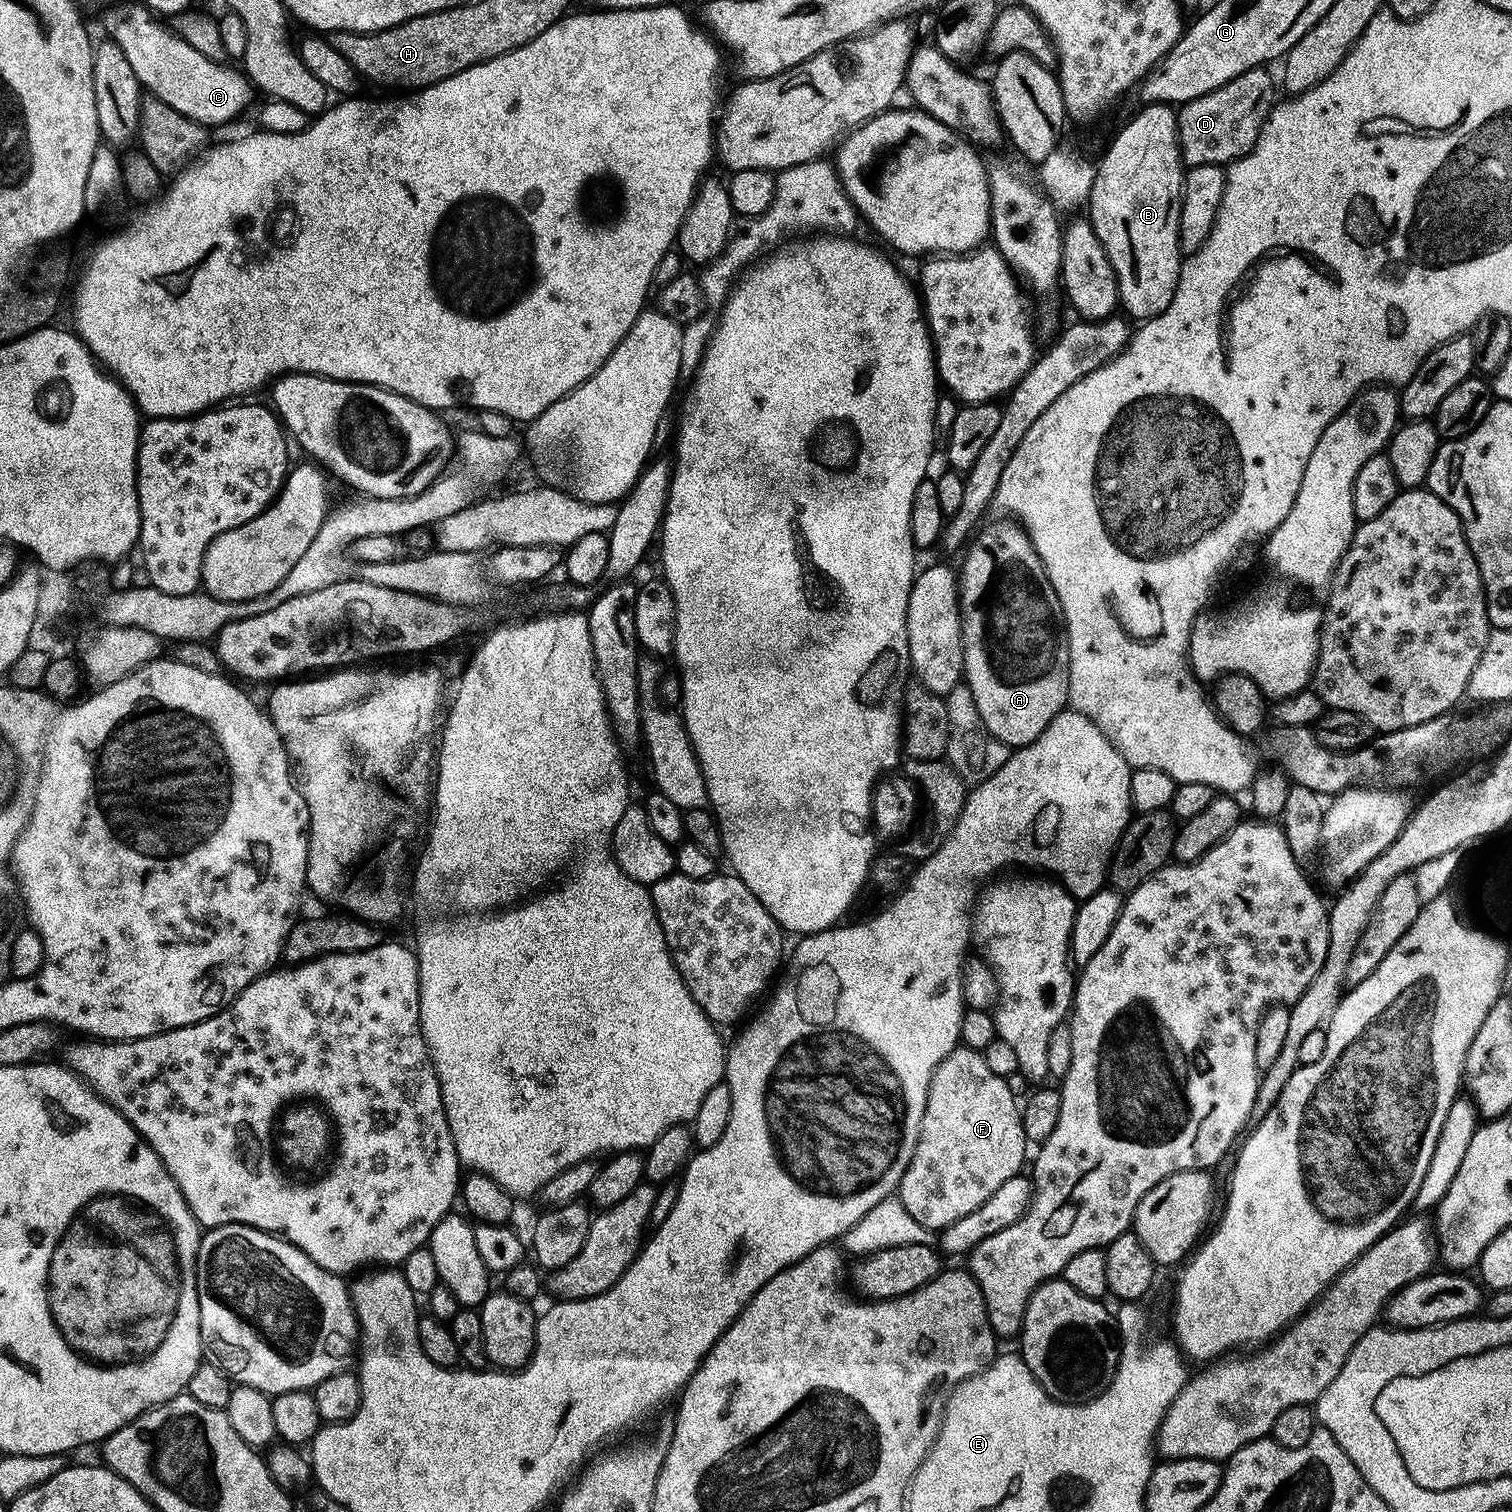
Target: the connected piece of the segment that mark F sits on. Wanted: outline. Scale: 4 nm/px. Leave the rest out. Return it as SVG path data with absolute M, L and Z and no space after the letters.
M957 1046L936 1067L928 1084L916 1149L910 1166L900 1179L898 1195L902 1206L906 1206L912 1217L929 1230L943 1230L958 1222L958 1218L966 1218L970 1210L978 1210L978 1206L982 1206L982 1202L986 1202L1006 1178L1021 1175L1026 1149L1021 1111L1018 1097L1010 1090L1007 1079L992 1073L977 1049Z

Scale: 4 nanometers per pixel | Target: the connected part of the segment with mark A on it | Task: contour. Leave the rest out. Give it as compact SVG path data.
M1015 519L996 520L993 524L985 523L975 533L974 539L967 545L963 553L964 565L958 568L958 581L960 585L960 617L962 618L962 634L964 635L964 680L973 692L974 702L977 703L978 712L982 721L996 738L1009 746L1023 746L1030 743L1034 738L1050 726L1050 722L1058 713L1065 711L1069 703L1068 686L1070 683L1070 665L1068 663L1068 625L1064 622L1062 602L1050 578L1042 558L1034 550L1032 539L1024 531L1023 527Z

